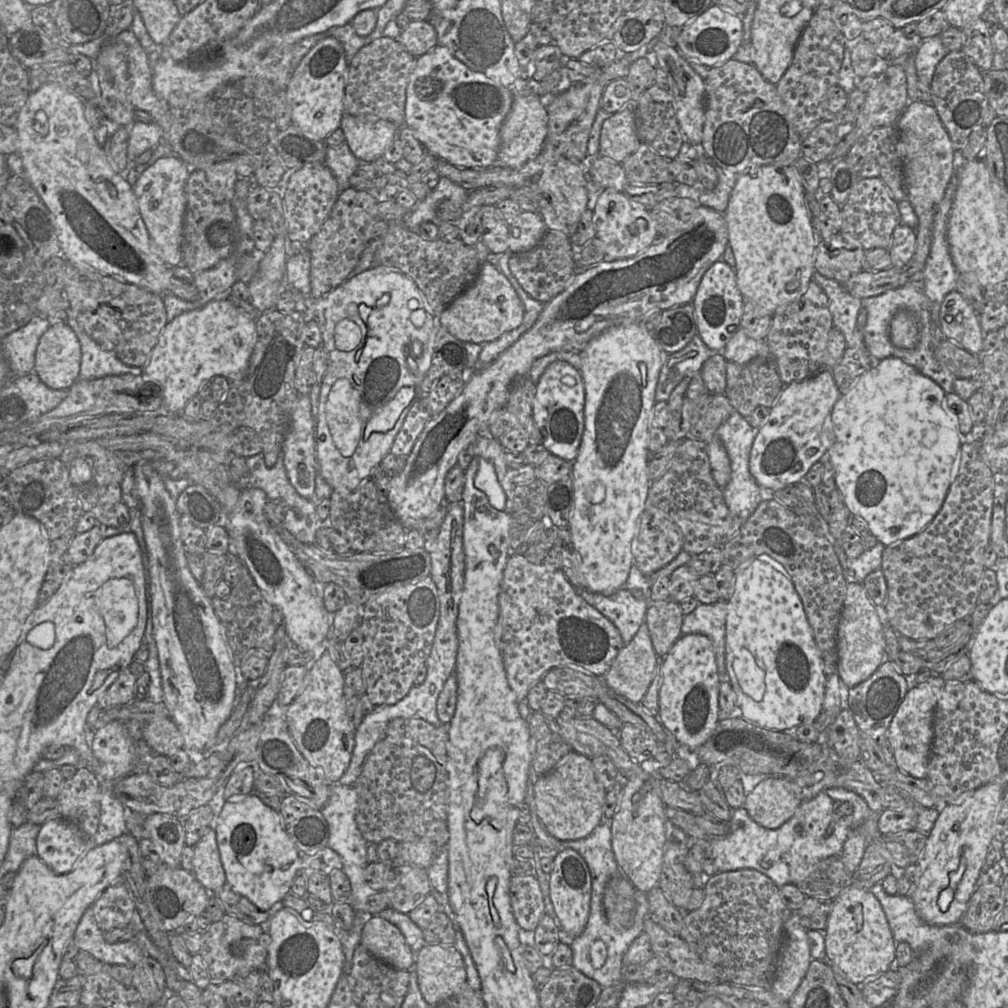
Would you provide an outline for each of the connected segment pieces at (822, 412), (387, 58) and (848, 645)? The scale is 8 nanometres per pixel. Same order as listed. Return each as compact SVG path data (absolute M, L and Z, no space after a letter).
M830 369L783 387L750 452L749 470L761 489L773 492L797 484L827 454L834 441L831 412L840 396Z
M380 37L363 46L348 63L344 111L368 120L384 119L401 128L405 125L406 89L415 67L413 57L398 41Z
M857 582L847 584L846 596L836 633L837 673L848 688L867 680L886 659L883 624L876 606L869 599L864 586Z

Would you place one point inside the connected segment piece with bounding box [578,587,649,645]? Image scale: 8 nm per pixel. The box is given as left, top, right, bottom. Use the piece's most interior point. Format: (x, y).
(627, 613)

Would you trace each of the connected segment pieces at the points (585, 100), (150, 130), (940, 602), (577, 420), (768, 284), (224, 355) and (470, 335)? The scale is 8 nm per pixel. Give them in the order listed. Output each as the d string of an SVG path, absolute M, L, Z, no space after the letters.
M620 53L618 58L602 68L600 76L591 83L574 84L565 91L546 98L545 107L548 113L548 134L542 153L547 160L567 158L582 163L588 156L587 146L590 131L600 109L600 101L606 86L613 80L625 78L631 64L640 58L638 54L625 55Z
M134 121L129 127L127 157L130 163L146 150L153 149L163 140L163 130L155 122Z
M962 444L959 452L959 470L951 482L941 509L920 533L886 546L880 569L887 581L885 602L888 623L899 635L914 641L934 640L954 622L971 616L979 603L983 555L990 543L993 508L994 473L981 457L980 444Z
M566 361L550 363L535 384L532 417L539 428L542 444L555 456L573 462L582 441L584 425L585 389L579 370Z
M794 164L762 165L739 175L731 192L724 219L728 246L735 257L737 287L745 300L752 301L774 313L778 308L798 299L806 290L815 272L815 238L804 202L804 190Z
M227 298L215 299L204 307L184 312L168 322L159 335L142 376L146 381L158 384L163 397L163 406L174 415L181 414L187 402L198 394L203 381L214 376L223 376L230 382L240 381L248 370L257 340L256 321L240 313Z
M484 262L474 282L447 306L438 319L440 326L458 340L483 345L517 328L523 316L522 301L509 280L498 267Z

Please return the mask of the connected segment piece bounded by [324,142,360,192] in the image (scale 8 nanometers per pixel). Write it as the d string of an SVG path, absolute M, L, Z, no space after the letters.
M347 143L328 146L325 162L332 171L338 185L339 192L350 187L349 178L356 173L360 161L351 152Z

